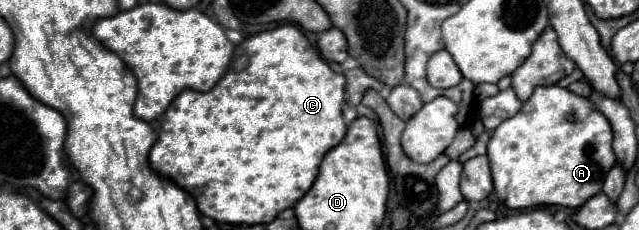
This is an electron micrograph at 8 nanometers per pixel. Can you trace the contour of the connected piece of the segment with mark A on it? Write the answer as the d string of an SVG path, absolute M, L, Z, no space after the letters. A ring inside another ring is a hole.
M557 85L537 87L521 111L503 121L487 143L495 193L509 209L539 205L577 209L601 191L607 171L615 165L611 141L611 125L591 99Z

